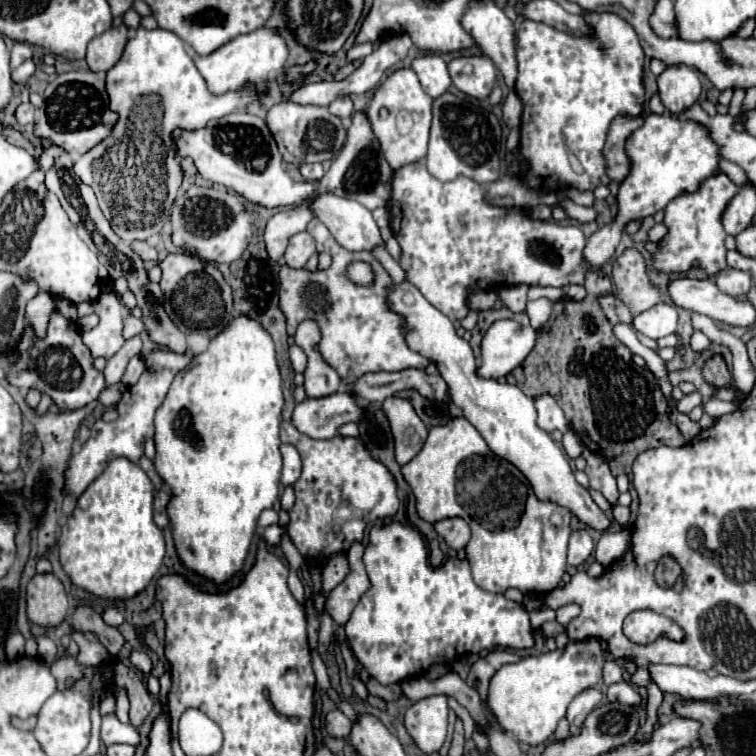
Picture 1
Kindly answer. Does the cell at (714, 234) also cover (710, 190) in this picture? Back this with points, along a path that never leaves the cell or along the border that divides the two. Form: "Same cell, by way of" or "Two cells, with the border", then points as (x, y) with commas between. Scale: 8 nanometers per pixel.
Same cell, by way of (709, 212)

